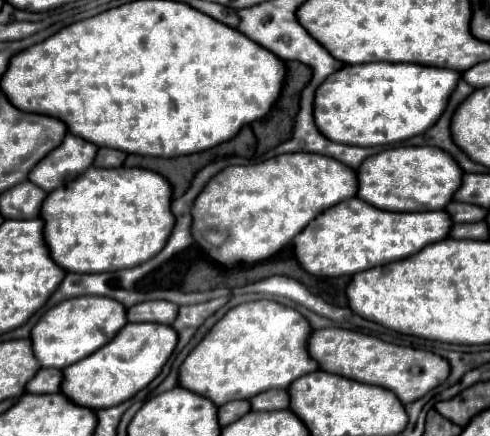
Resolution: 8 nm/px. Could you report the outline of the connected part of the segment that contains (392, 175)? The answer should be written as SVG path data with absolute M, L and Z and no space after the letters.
M391 147L367 157L357 169L357 195L365 203L385 211L435 211L445 209L461 185L461 169L455 159L437 147Z

